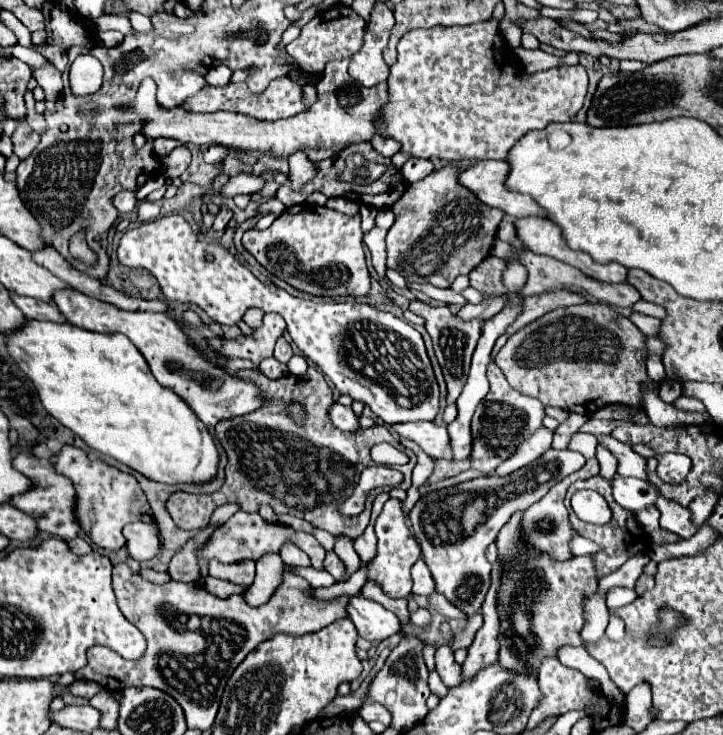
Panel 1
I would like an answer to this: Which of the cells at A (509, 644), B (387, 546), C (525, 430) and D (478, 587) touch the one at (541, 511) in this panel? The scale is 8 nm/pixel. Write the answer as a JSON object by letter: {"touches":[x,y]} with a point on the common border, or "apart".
{"A":{"touches":[563,560]},"B":"apart","C":"apart","D":{"touches":[556,484]}}

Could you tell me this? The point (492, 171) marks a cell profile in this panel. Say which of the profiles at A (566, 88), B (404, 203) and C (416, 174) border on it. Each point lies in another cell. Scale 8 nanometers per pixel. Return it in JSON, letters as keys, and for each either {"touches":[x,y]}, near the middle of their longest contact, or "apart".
{"A":{"touches":[493,159]},"B":{"touches":[477,196]},"C":"apart"}

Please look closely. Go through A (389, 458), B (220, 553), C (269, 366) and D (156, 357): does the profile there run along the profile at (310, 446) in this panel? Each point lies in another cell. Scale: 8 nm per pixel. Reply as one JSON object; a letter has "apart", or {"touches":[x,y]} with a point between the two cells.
{"A":{"touches":[376,444]},"B":{"touches":[245,511]},"C":{"touches":[269,377]},"D":{"touches":[248,412]}}

